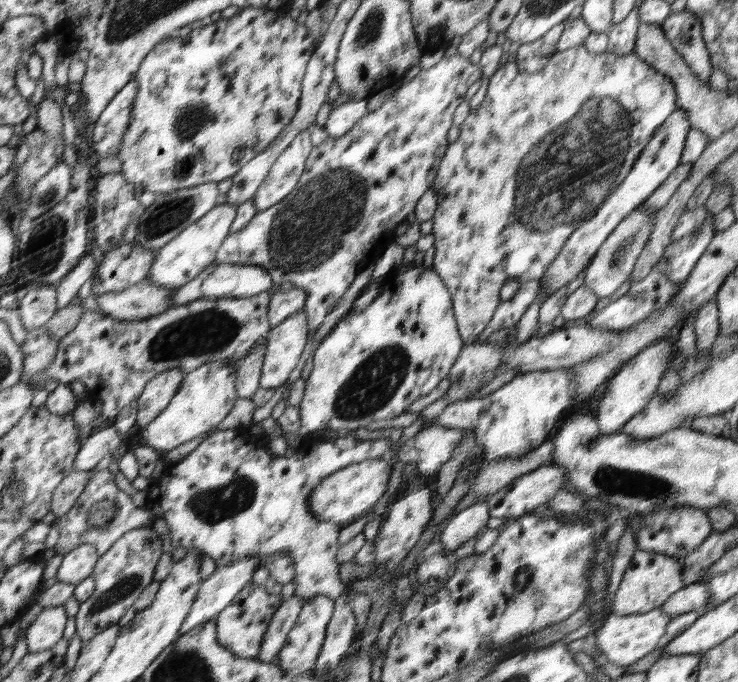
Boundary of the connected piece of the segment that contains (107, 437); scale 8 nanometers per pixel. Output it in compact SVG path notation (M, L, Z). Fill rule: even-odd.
M114 425L91 435L76 458L75 470L95 470L96 466L100 464L100 460L104 460L108 454L116 452L116 448L120 448L127 437L118 432Z

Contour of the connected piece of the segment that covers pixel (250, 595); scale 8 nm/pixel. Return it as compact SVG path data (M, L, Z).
M247 584L235 596L234 602L214 618L218 623L219 645L231 649L235 656L246 658L246 660L258 660L258 652L262 648L262 639L268 623L282 601L281 594L270 596L264 585Z

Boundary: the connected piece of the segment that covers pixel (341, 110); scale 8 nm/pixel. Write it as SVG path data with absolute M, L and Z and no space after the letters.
M365 100L347 101L332 109L324 125L328 137L334 139L348 134L352 127L366 114L366 104Z

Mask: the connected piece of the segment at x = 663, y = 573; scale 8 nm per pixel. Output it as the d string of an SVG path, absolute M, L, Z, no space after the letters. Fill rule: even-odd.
M637 548L614 596L612 612L620 616L650 612L662 607L675 592L686 585L683 579L683 565L678 562L678 557Z

